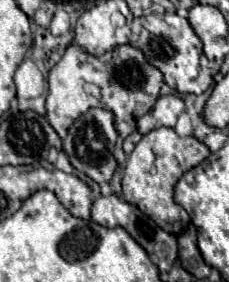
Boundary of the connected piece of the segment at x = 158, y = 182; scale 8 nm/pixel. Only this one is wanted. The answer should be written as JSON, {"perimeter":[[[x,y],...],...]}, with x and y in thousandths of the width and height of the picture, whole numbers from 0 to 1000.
{"perimeter":[[[742,450],[672,457],[611,493],[594,528],[559,557],[533,628],[533,691],[568,727],[664,770],[690,805],[716,805],[716,819],[751,833],[786,833],[821,805],[830,762],[760,713],[760,656],[821,599],[882,578],[908,550],[908,521],[856,486],[777,486],[769,465]]]}

